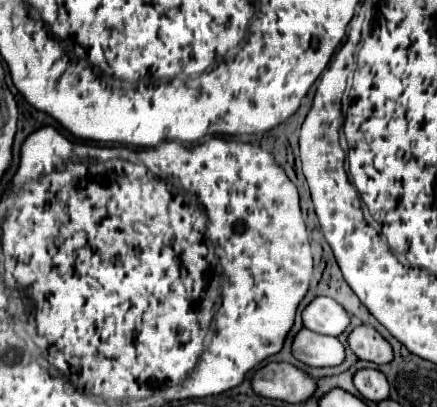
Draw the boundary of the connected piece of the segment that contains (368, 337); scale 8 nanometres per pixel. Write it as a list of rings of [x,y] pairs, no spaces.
[[[370,325],[354,327],[352,333],[348,335],[348,345],[358,359],[374,361],[378,365],[390,363],[394,357],[390,343],[380,333],[376,333],[376,329]]]

